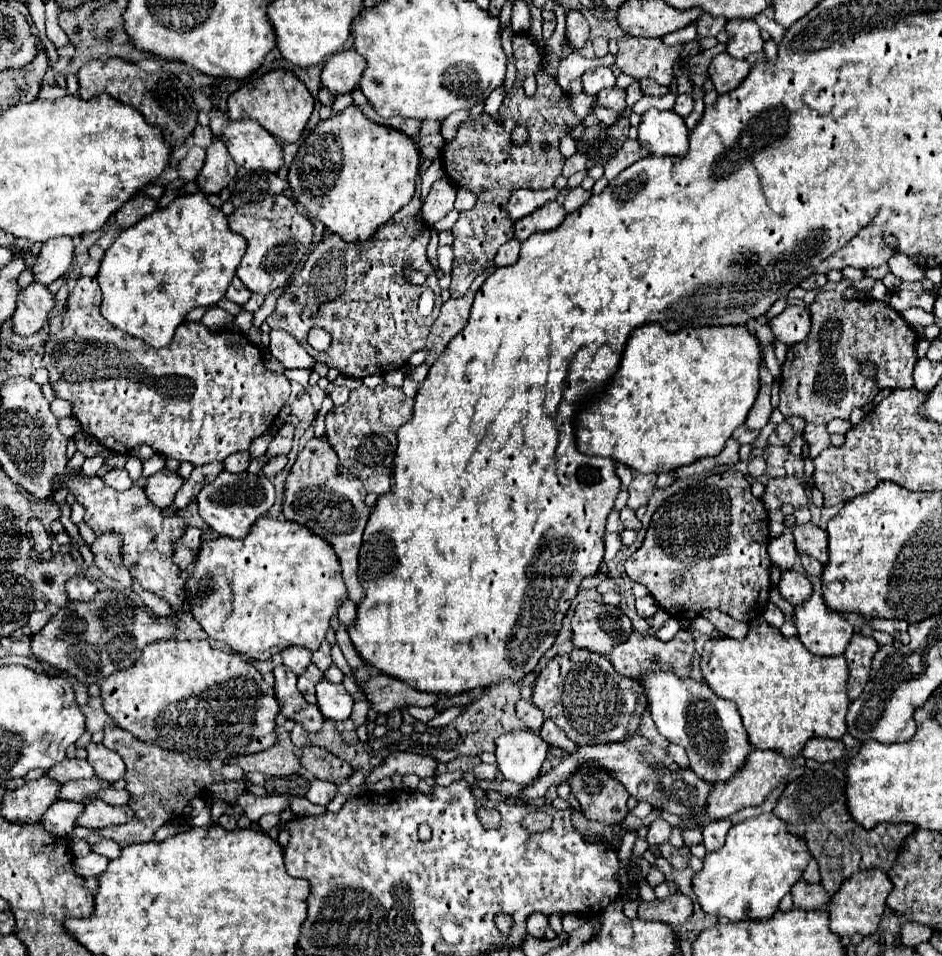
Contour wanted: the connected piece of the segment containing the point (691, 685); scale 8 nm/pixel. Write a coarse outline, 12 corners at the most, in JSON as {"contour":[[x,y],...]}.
{"contour":[[672,672],[644,684],[658,732],[718,784],[752,746],[734,702]]}

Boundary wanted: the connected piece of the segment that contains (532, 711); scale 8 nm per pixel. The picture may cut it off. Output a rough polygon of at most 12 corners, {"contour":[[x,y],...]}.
{"contour":[[516,702],[516,714],[530,730],[538,732],[544,722],[532,702]]}

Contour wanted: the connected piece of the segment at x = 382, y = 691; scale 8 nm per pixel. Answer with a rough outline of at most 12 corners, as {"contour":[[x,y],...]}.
{"contour":[[374,674],[362,690],[372,710],[388,714],[402,706],[434,706],[436,694],[422,694]]}

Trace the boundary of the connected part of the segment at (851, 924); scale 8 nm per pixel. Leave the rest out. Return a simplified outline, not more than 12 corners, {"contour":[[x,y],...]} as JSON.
{"contour":[[882,870],[854,874],[830,900],[830,930],[874,934],[890,896]]}

